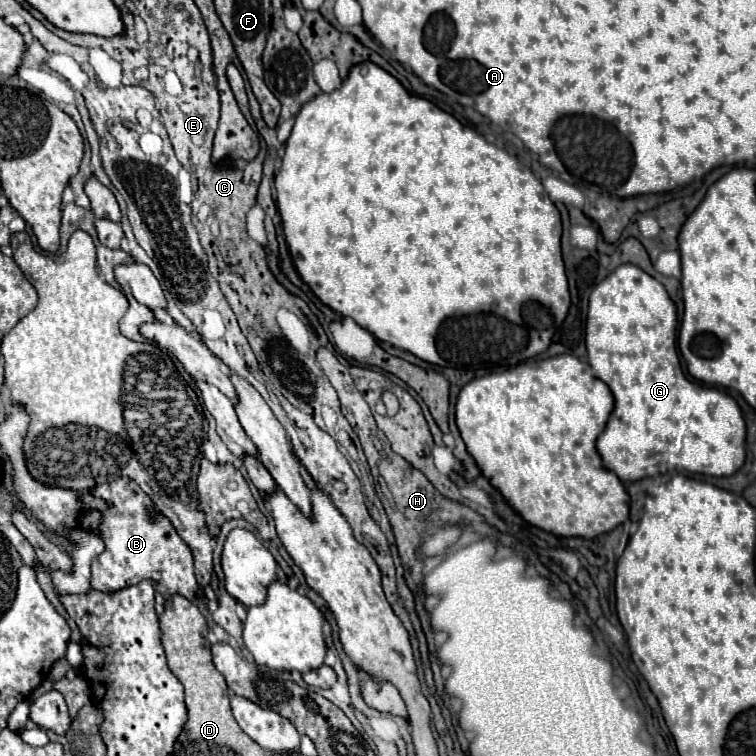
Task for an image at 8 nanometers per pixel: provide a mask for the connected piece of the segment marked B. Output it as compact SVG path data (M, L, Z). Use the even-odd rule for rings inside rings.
M118 478L114 482L94 486L90 494L112 504L112 508L104 512L104 520L100 524L100 536L106 542L106 552L92 562L92 588L100 592L118 592L142 580L156 580L164 598L182 594L184 598L194 600L198 582L194 576L192 552L166 516L158 516L154 522L150 520L148 506L152 500L146 492L132 478Z

